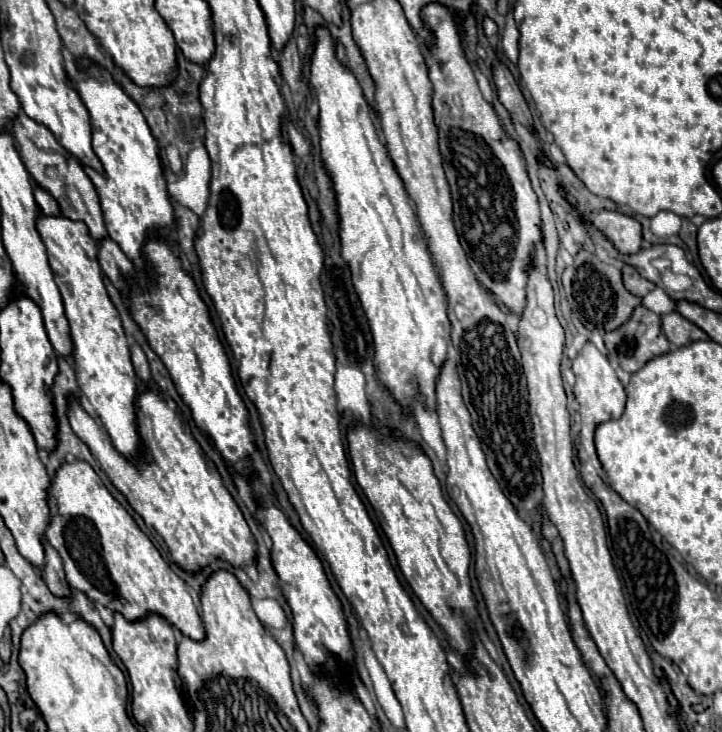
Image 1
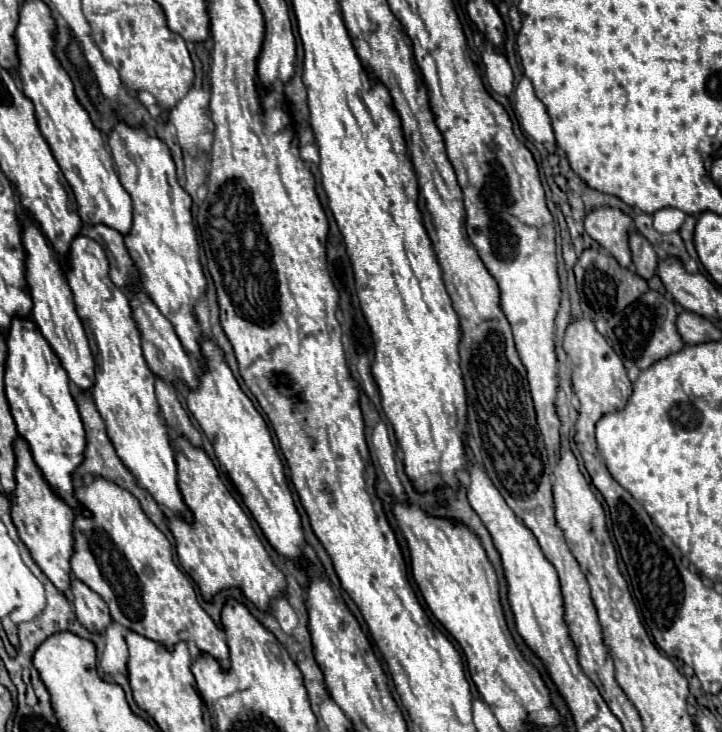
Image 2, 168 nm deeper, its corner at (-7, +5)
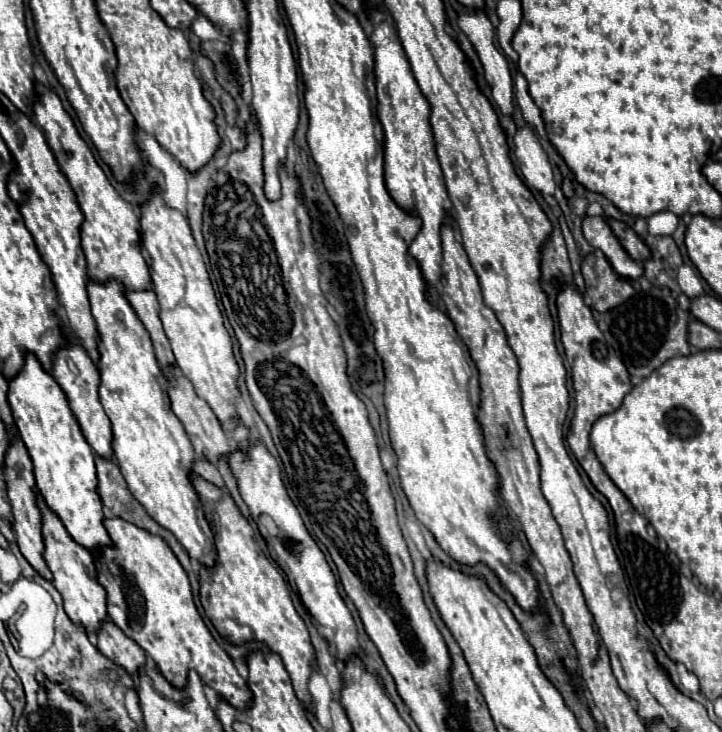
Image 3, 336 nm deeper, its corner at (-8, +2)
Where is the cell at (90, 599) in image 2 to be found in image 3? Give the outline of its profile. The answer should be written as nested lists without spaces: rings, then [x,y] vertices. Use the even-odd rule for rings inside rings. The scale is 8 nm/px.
[[[111,621],[103,623],[97,635],[97,649],[131,677],[135,677],[147,661],[145,651],[133,639],[127,639]]]

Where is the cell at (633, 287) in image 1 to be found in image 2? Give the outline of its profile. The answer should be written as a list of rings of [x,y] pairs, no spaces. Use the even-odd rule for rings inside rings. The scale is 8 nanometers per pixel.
[[[630,232],[630,250],[632,250],[632,262],[636,274],[644,280],[650,280],[656,274],[656,266],[658,266],[658,256],[652,244],[642,234]]]

